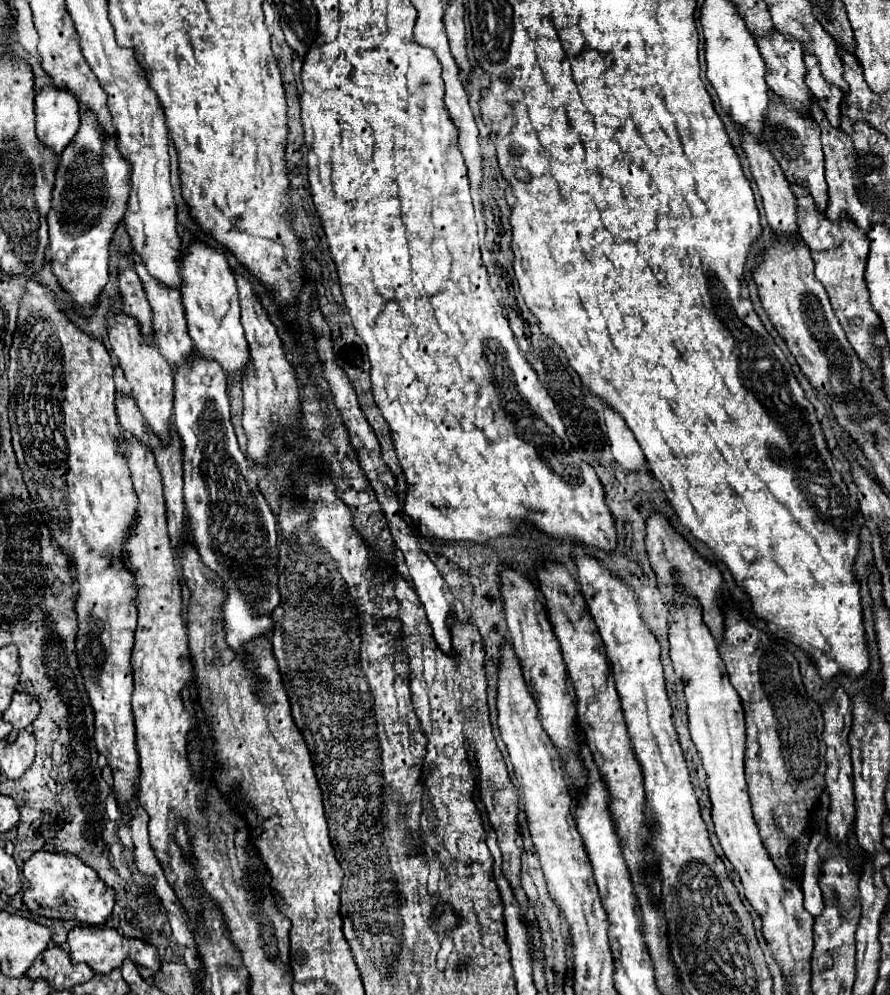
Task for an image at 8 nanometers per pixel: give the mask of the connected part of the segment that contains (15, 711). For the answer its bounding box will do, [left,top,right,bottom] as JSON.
[3,691,39,733]

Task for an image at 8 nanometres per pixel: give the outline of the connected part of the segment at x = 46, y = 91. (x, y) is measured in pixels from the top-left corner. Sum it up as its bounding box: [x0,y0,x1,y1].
[35,87,79,155]

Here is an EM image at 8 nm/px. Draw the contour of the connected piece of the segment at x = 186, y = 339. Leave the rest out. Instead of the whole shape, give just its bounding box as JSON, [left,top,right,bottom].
[135,255,193,371]

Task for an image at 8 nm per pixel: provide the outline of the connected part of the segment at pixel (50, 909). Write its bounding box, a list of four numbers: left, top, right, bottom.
[23,851,115,925]

